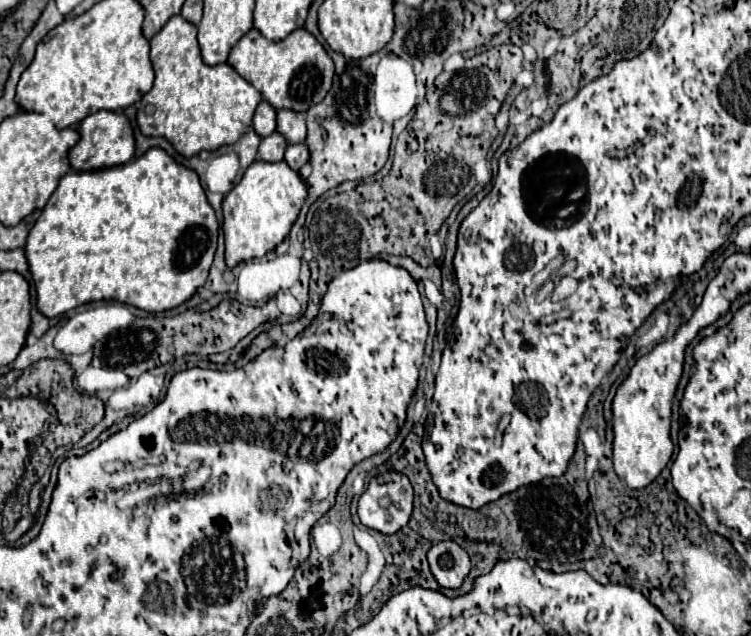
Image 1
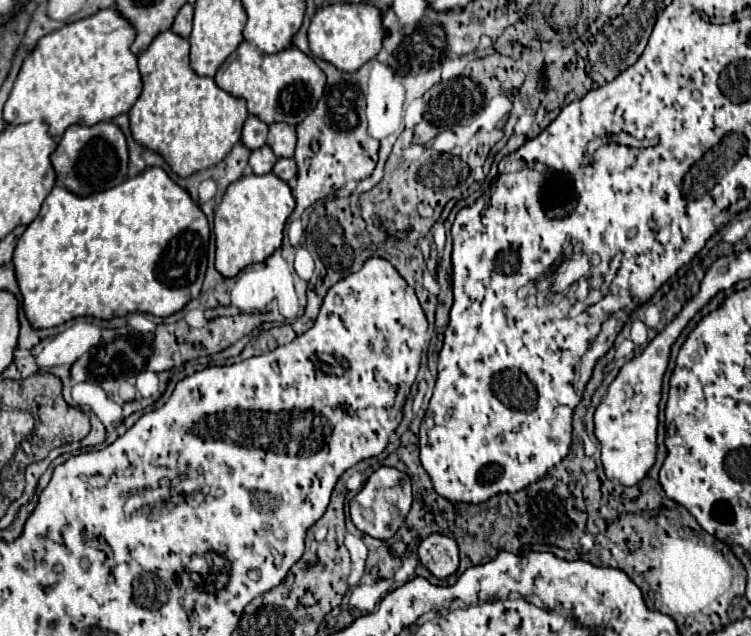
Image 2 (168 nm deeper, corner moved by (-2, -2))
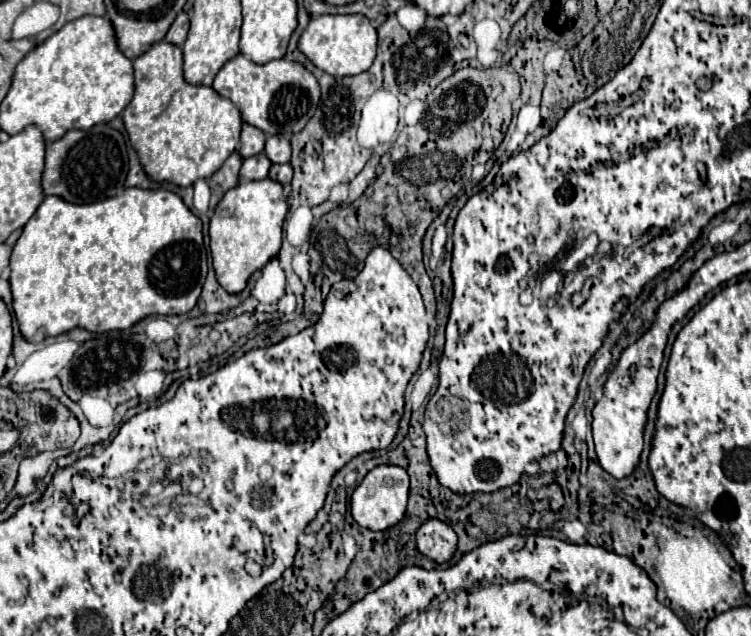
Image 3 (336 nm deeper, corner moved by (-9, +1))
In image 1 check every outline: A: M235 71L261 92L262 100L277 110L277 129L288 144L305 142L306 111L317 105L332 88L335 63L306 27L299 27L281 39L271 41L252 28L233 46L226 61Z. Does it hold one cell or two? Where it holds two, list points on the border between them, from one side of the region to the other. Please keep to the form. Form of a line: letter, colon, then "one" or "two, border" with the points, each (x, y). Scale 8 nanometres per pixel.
A: two, border (277, 110), (279, 108), (292, 108), (295, 111), (305, 112)

